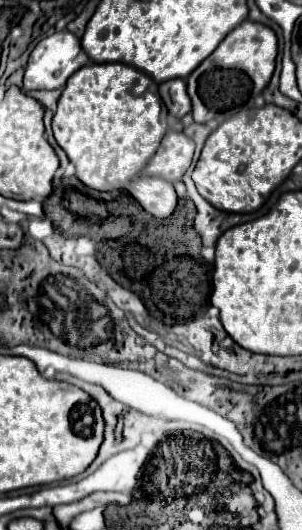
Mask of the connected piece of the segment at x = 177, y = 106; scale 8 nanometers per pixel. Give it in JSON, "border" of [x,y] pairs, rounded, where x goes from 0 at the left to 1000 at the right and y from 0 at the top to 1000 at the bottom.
{"border":[[[603,147],[556,151],[530,158],[530,181],[556,204],[556,211],[583,223],[603,223],[629,211],[629,185],[616,174],[616,155]]]}

